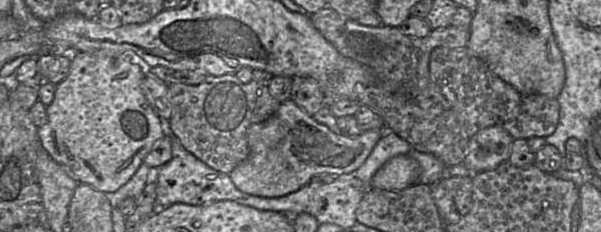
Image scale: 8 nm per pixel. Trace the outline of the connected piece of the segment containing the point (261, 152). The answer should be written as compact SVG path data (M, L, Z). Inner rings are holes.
M289 98L271 117L248 128L248 157L228 175L243 193L281 197L308 184L317 174L342 175L355 171L366 161L382 136L382 129L364 131L357 136L337 135Z

